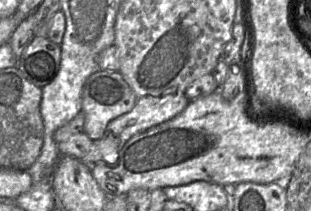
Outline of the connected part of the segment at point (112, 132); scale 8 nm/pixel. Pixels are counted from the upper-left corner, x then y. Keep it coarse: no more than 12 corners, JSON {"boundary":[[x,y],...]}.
{"boundary":[[185,94],[139,97],[81,159],[116,165],[131,137],[180,114]]}

